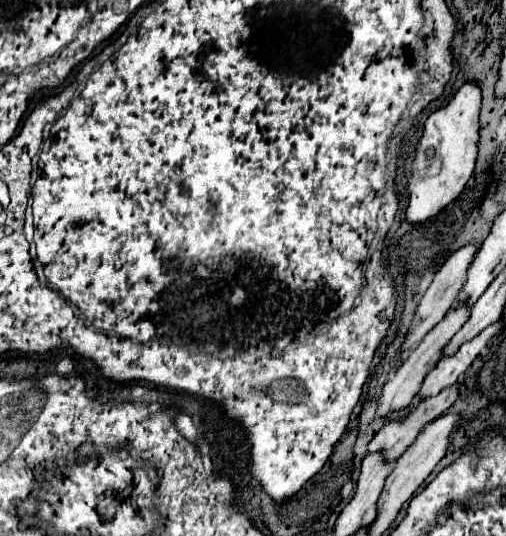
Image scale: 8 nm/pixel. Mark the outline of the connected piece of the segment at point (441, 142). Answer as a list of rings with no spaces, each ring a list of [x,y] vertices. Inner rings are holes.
[[[478,83],[462,85],[450,103],[426,119],[424,135],[416,149],[416,159],[410,167],[410,181],[408,181],[408,209],[406,217],[412,223],[422,223],[442,211],[450,201],[454,201],[464,185],[468,183],[476,155],[478,155],[478,141],[480,141],[480,87]]]

